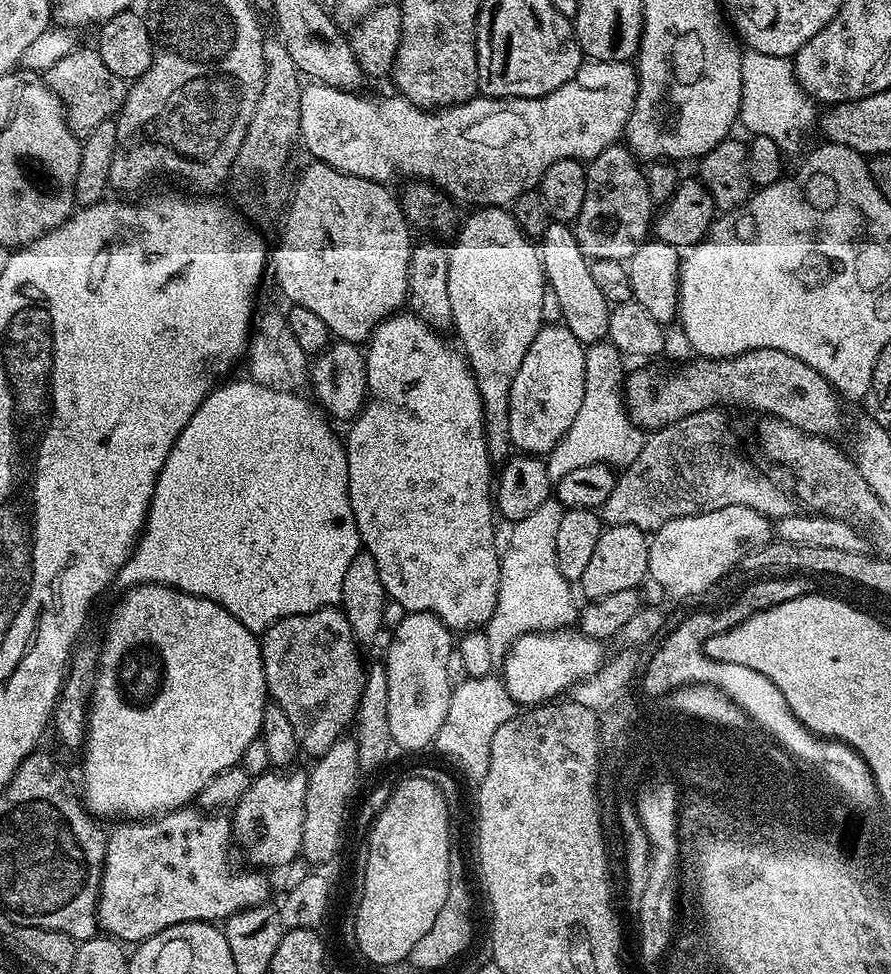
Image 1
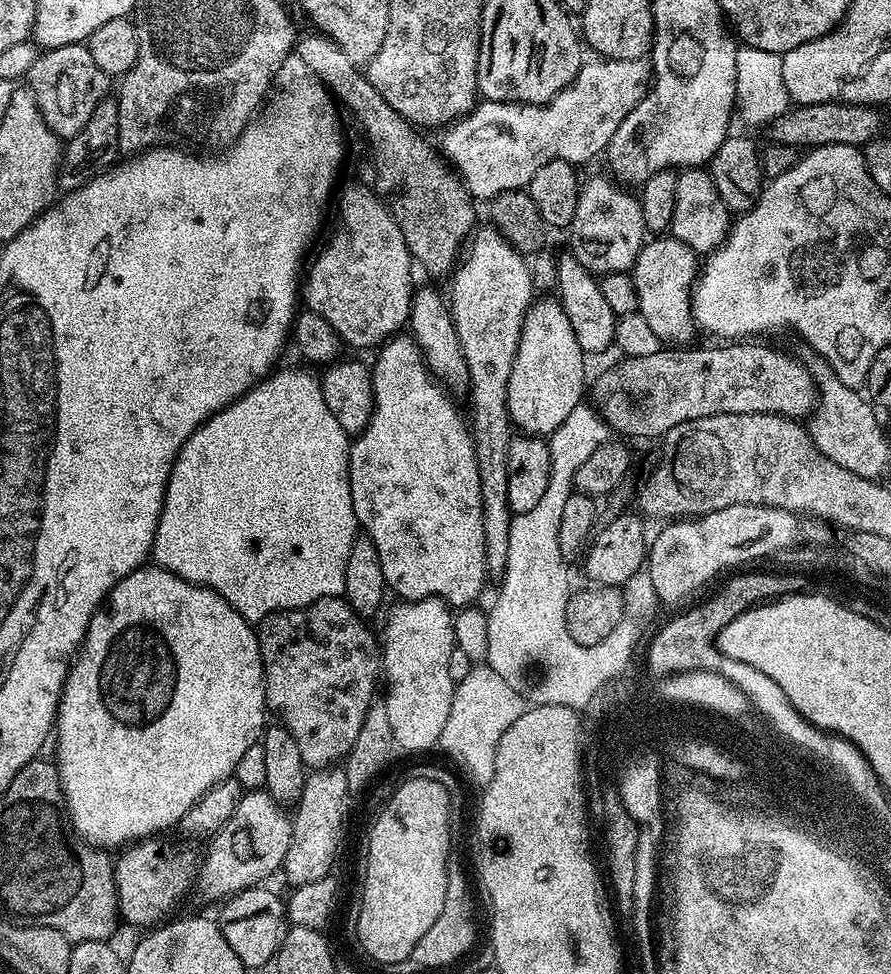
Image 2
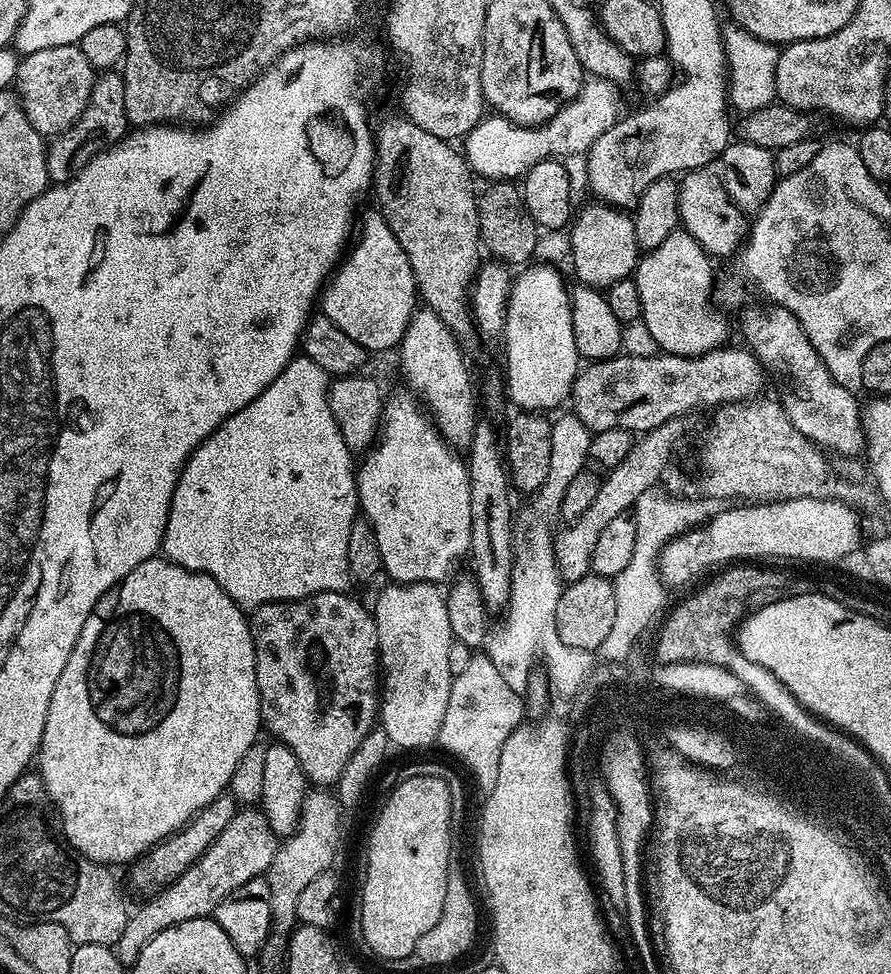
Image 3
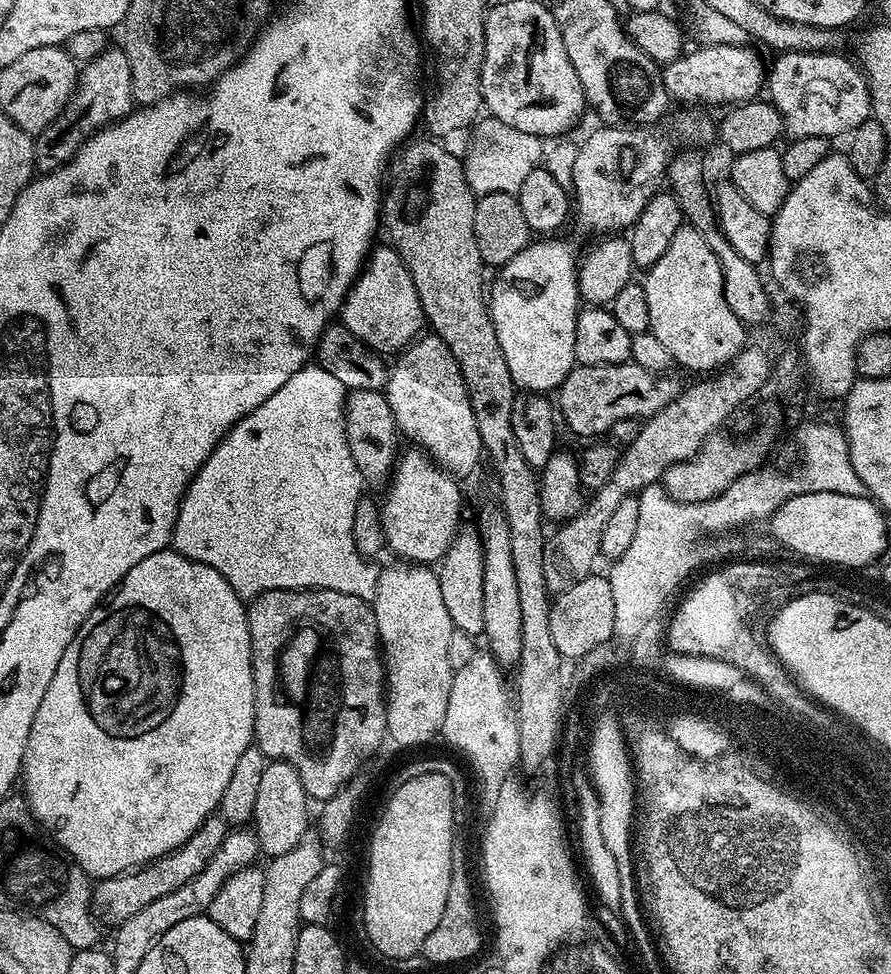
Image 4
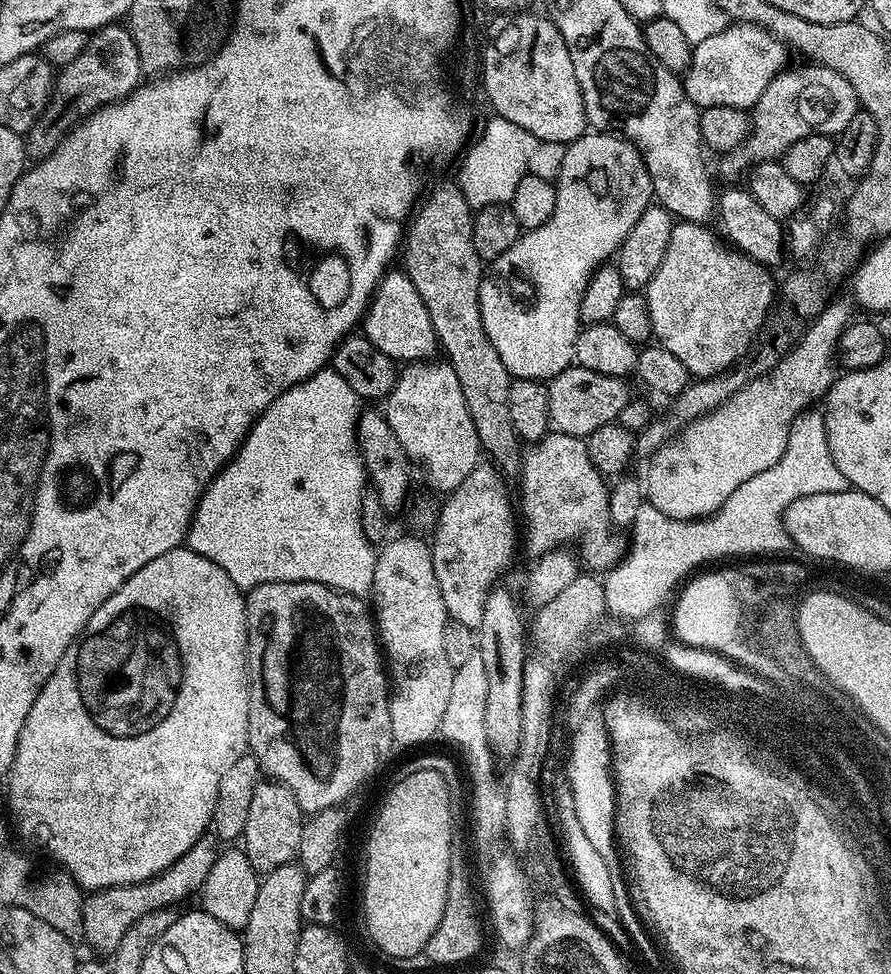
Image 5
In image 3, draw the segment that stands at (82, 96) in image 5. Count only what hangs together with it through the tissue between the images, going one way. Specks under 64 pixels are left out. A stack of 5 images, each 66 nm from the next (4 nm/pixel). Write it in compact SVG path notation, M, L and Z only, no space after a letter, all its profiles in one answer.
M108 70L97 75L90 94L90 102L86 110L82 110L82 114L76 119L74 127L67 128L62 134L51 137L47 141L46 170L48 179L53 185L65 184L67 180L73 180L92 161L93 156L124 139L130 128L124 113L125 106L126 90L123 75L116 70Z

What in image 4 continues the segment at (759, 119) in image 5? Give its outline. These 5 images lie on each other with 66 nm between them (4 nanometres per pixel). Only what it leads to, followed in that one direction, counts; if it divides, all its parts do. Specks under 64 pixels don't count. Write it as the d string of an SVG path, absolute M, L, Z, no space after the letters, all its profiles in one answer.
M836 50L781 52L770 64L766 92L769 92L770 103L780 111L783 131L787 135L789 132L789 137L844 138L872 116L868 79L851 55L839 56L838 53Z

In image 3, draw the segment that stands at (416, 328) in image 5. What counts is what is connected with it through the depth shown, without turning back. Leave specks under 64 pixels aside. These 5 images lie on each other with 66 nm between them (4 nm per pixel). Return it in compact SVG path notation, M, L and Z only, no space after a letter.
M378 210L371 211L365 214L364 221L362 216L358 224L360 237L358 232L354 247L343 257L323 289L322 312L342 334L376 354L399 345L410 318L416 313L418 293L406 250L398 246L398 238L394 238L394 230L390 230L384 215Z

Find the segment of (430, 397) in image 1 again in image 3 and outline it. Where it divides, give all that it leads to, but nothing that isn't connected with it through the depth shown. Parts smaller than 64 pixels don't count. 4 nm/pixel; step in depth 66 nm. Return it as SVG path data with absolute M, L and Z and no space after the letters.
M407 391L396 392L387 397L384 402L384 419L379 437L375 444L368 449L364 460L359 461L356 468L356 499L362 515L370 522L374 530L374 538L378 538L378 550L382 554L382 568L388 572L388 580L398 584L419 584L421 582L441 582L456 568L460 559L467 557L471 549L471 522L470 516L470 474L465 457L445 440L444 435L437 428L431 415Z

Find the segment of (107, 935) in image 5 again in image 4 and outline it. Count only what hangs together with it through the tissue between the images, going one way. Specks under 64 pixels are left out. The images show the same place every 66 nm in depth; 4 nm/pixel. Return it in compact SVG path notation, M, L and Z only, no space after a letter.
M213 814L208 816L206 822L202 822L202 826L198 826L198 830L194 830L194 834L190 834L190 838L186 838L186 842L182 842L182 846L178 846L173 852L168 852L150 861L149 864L143 864L141 868L134 868L131 872L123 872L99 881L92 893L93 907L97 917L105 925L119 926L126 918L138 914L138 910L150 906L150 902L162 898L162 894L170 894L170 890L178 890L178 886L190 882L190 878L206 870L210 858L214 858L222 842L226 842L229 831L230 825L223 817Z

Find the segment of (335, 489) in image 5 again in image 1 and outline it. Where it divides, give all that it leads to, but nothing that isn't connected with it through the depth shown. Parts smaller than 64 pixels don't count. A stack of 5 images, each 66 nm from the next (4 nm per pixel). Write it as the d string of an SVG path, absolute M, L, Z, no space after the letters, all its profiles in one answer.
M250 378L243 379L236 380L233 384L224 382L213 388L208 397L200 403L198 410L194 410L182 434L178 434L156 479L148 515L144 517L144 531L140 533L140 539L132 549L132 557L121 568L118 580L119 583L124 583L124 586L165 584L168 588L176 588L180 592L194 594L210 602L218 602L218 606L234 614L234 618L238 618L238 622L242 622L246 630L262 634L276 620L298 614L310 614L319 608L339 605L342 578L346 578L346 570L362 550L362 545L358 526L354 522L354 510L350 506L346 448L341 437L339 440L332 433L333 425L325 419L315 403L307 404L300 394L283 392L278 388L267 388L255 384Z

